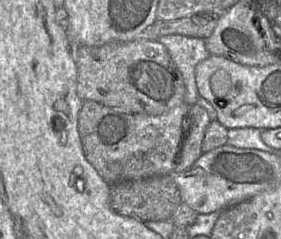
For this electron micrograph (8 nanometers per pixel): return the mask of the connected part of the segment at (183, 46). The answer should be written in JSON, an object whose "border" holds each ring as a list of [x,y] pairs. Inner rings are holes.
{"border":[[[173,34],[159,37],[157,41],[166,47],[182,76],[185,85],[184,102],[189,106],[196,104],[199,93],[195,67],[210,56],[205,39]]]}

